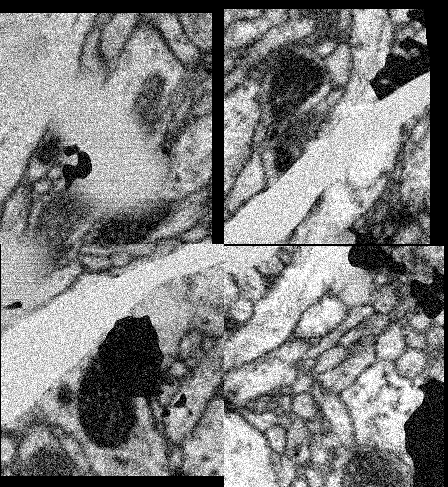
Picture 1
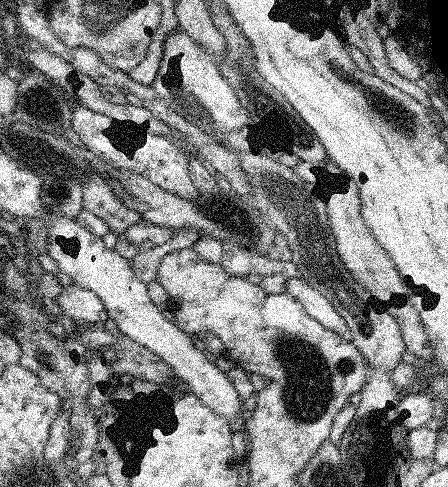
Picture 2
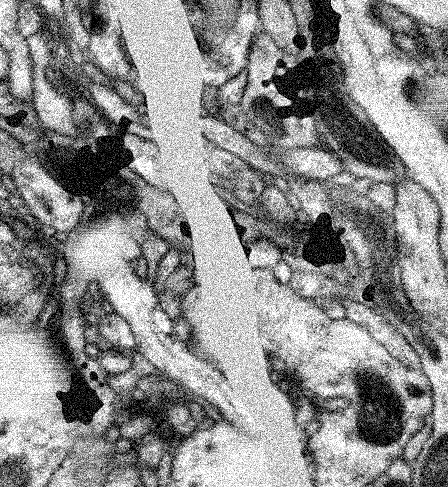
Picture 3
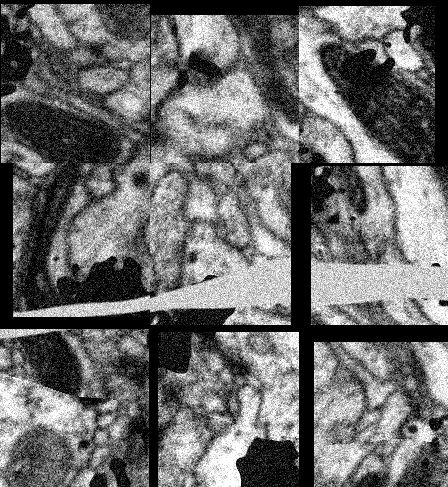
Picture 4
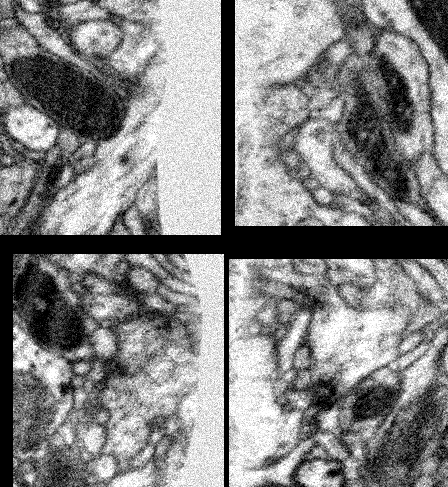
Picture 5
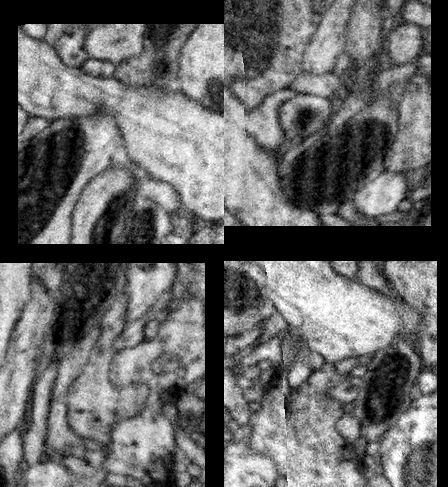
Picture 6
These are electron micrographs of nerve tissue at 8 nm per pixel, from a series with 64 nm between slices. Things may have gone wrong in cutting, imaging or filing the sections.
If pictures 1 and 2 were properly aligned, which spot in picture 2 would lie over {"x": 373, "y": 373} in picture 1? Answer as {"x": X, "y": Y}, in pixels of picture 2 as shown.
{"x": 25, "y": 374}

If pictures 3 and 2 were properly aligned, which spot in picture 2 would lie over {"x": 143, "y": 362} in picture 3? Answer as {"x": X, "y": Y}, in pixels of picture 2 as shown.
{"x": 119, "y": 336}

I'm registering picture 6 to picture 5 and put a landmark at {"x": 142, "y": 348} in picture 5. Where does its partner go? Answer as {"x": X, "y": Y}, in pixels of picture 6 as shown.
{"x": 315, "y": 437}

